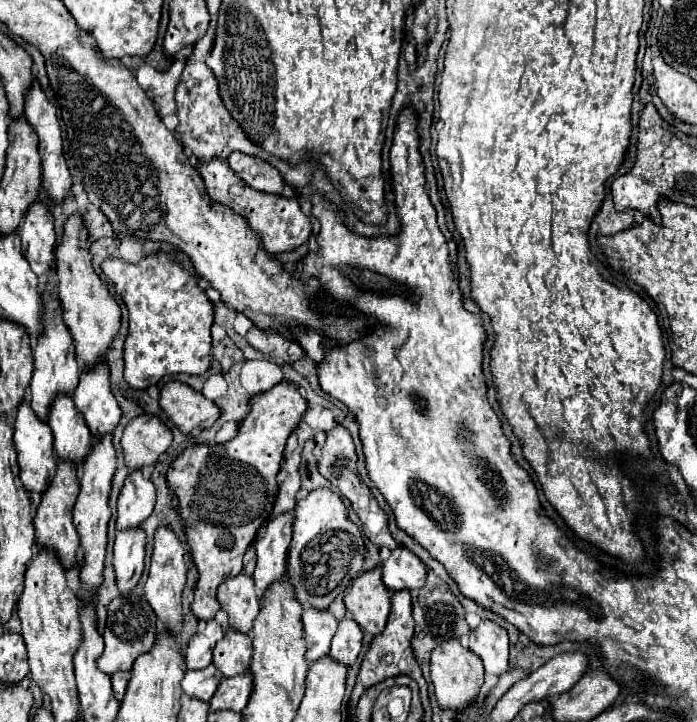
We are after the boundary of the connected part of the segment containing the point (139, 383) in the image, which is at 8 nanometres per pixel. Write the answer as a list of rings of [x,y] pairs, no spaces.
[[[165,252],[143,256],[137,264],[105,260],[105,276],[115,284],[129,310],[129,334],[123,344],[125,380],[131,388],[143,390],[171,374],[205,374],[211,366],[211,324],[213,302],[199,288],[197,276],[185,270]]]

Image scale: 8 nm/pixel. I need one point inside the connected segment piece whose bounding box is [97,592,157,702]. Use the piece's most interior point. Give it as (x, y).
(131, 630)

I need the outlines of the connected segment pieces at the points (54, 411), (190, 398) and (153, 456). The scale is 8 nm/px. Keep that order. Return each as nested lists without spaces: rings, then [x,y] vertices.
[[[63,394],[63,398],[55,398],[55,406],[51,406],[51,418],[47,424],[53,430],[53,446],[59,458],[71,460],[77,466],[91,450],[91,432],[83,422],[83,416],[75,410],[71,396]]]
[[[177,380],[167,382],[161,388],[159,404],[183,434],[191,434],[195,428],[211,428],[221,416],[221,410],[215,402],[207,400],[189,384]]]
[[[153,414],[133,418],[123,432],[121,446],[129,470],[153,466],[157,458],[171,446],[171,430]]]

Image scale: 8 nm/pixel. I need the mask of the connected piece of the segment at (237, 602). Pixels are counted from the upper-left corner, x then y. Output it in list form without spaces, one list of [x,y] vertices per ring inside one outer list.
[[[239,574],[229,578],[219,586],[217,600],[221,608],[229,614],[229,626],[243,634],[251,632],[253,620],[259,614],[259,596],[255,594],[253,578],[247,574]]]

